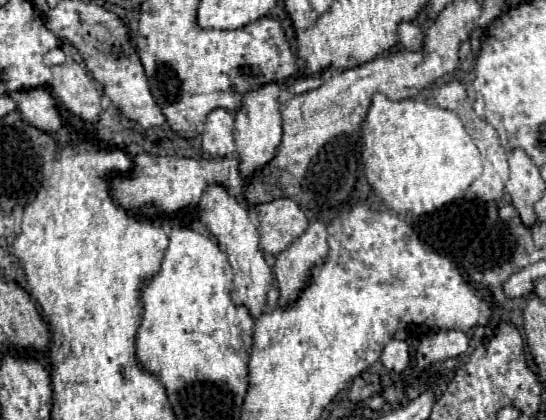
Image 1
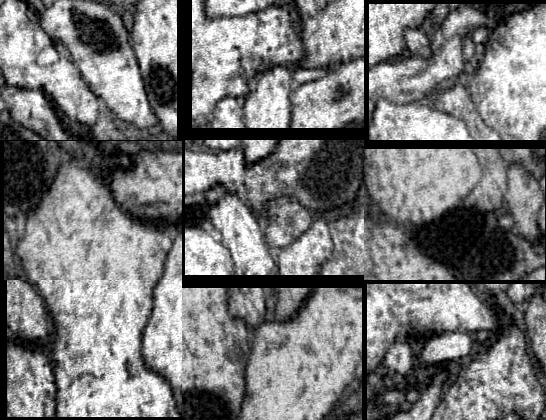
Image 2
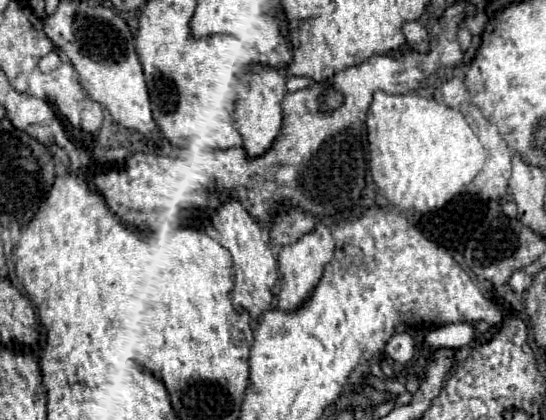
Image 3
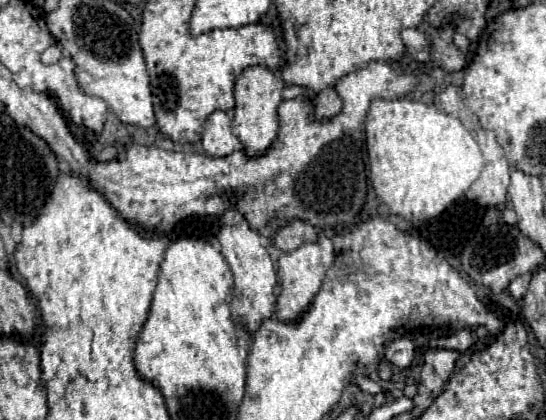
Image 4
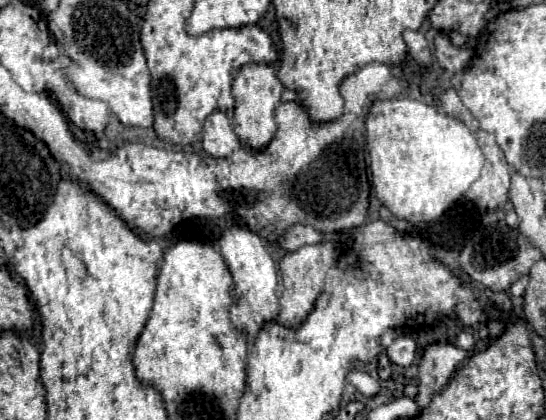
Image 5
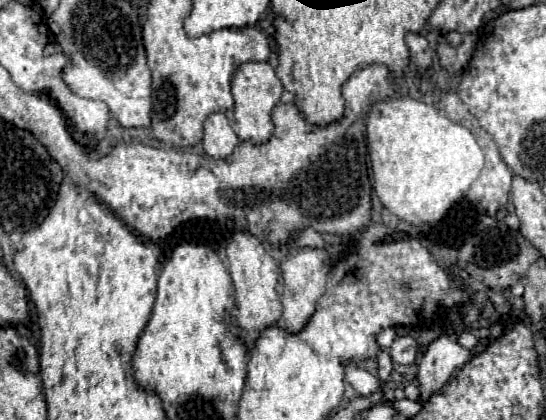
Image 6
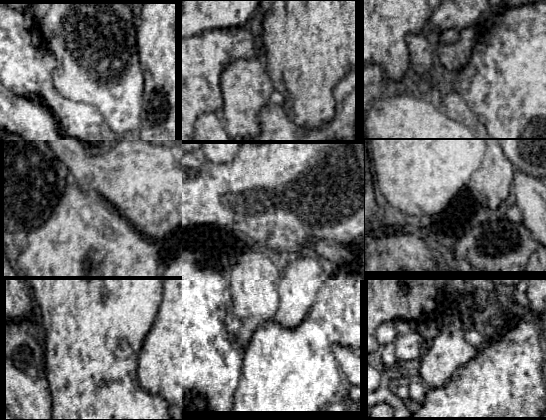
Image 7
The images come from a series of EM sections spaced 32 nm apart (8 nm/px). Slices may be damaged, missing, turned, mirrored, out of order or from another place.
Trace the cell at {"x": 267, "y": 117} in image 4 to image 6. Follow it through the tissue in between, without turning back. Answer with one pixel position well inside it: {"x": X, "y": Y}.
{"x": 256, "y": 90}

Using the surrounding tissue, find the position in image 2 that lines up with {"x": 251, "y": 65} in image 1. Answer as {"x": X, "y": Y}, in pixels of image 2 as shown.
{"x": 260, "y": 53}

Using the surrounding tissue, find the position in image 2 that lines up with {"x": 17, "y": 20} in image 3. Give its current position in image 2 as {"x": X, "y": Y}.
{"x": 14, "y": 14}

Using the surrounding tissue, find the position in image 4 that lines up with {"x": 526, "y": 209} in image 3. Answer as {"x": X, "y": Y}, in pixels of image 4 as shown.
{"x": 524, "y": 215}

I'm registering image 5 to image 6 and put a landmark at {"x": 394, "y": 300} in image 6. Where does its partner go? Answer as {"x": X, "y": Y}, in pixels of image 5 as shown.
{"x": 394, "y": 300}

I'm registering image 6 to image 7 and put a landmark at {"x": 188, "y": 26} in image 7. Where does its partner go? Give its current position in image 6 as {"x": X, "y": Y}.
{"x": 198, "y": 26}

